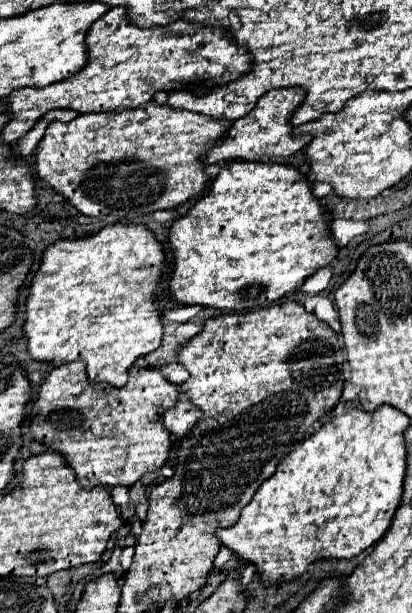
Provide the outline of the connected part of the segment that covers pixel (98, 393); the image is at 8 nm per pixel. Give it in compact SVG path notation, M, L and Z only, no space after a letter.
M74 361L50 371L40 387L40 399L36 403L42 403L42 413L30 417L30 433L50 451L60 451L66 457L66 463L76 471L78 479L84 481L82 487L85 489L91 485L130 487L146 473L162 467L168 461L172 449L172 433L164 427L160 413L164 413L170 403L172 407L176 405L178 387L156 369L146 367L135 370L142 370L141 375L129 381L128 374L128 385L124 387L112 387L108 383L92 385L88 383L84 363Z

